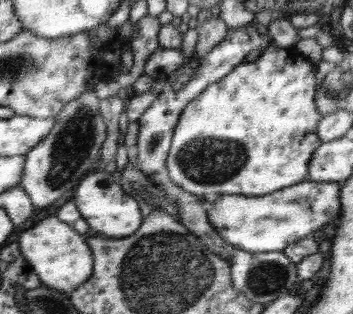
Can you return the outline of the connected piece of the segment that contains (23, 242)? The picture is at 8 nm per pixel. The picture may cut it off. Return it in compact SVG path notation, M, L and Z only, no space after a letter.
M49 216L49 218L43 218L39 220L32 227L21 232L19 234L19 248L23 258L30 266L32 275L39 278L39 282L54 288L62 293L70 293L77 288L81 288L87 280L89 280L93 270L93 256L91 256L91 250L85 242L85 238L81 234L77 234L69 224L65 222L59 222L55 216Z

